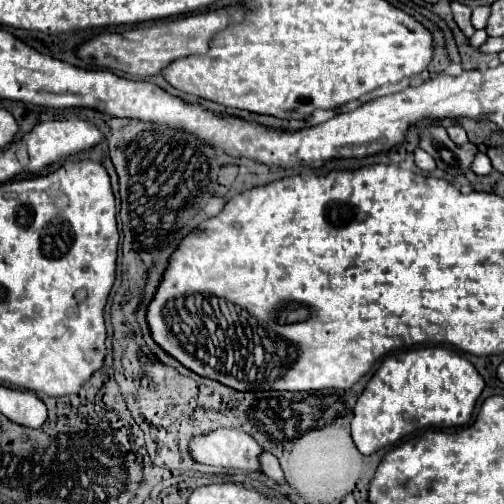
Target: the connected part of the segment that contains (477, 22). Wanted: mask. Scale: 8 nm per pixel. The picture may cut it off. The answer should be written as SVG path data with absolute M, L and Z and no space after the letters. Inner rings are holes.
M474 7L470 21L472 21L474 29L484 29L486 21L488 21L488 7Z

